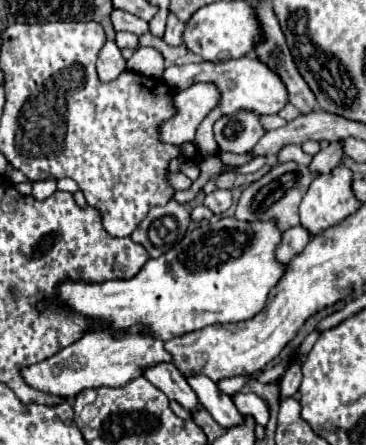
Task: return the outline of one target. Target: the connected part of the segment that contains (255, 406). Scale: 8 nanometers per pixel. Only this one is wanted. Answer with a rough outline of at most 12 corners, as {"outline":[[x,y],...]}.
{"outline":[[254,392],[232,394],[240,414],[252,414],[256,424],[266,426],[270,414]]}

